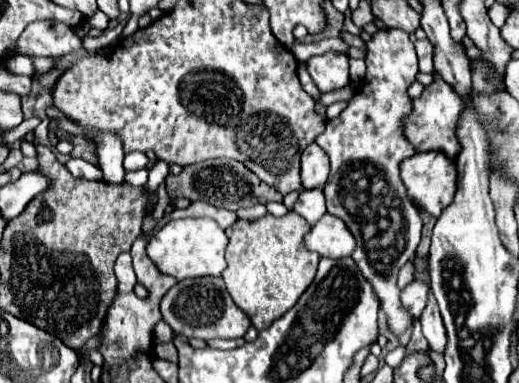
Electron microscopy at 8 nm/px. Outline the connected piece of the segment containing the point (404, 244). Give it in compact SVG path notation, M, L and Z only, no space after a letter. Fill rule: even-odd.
M400 29L378 31L366 45L368 45L368 53L366 53L366 75L362 79L362 89L348 101L346 109L336 119L328 121L326 131L316 139L316 143L330 157L330 175L324 187L328 213L340 217L348 225L350 233L354 235L356 249L352 253L352 259L356 261L364 279L372 285L380 301L380 307L386 313L390 331L394 335L400 335L408 327L414 325L416 317L412 317L402 307L396 279L398 279L400 267L414 257L416 247L420 243L420 231L422 231L420 209L412 203L400 179L400 163L412 157L414 153L418 153L416 147L404 137L404 117L412 113L412 97L408 95L408 87L412 85L412 81L416 81L418 61L416 61L414 43L410 41L408 33Z

